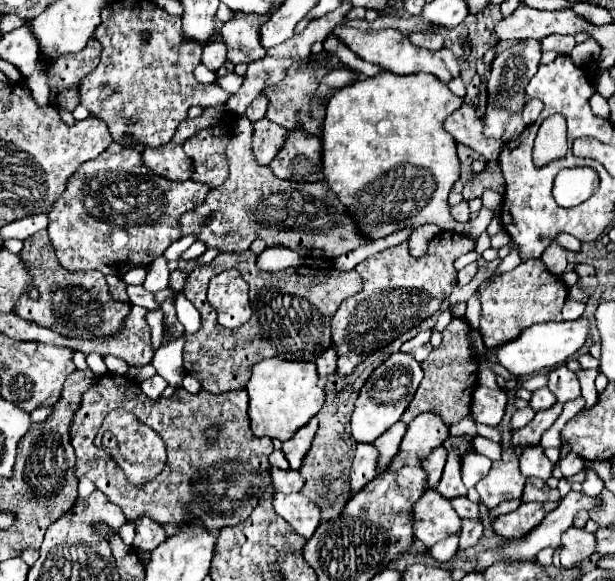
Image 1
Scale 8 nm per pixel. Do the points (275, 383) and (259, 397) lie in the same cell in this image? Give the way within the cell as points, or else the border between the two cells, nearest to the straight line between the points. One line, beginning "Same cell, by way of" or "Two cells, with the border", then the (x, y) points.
Same cell, by way of (265, 387)

